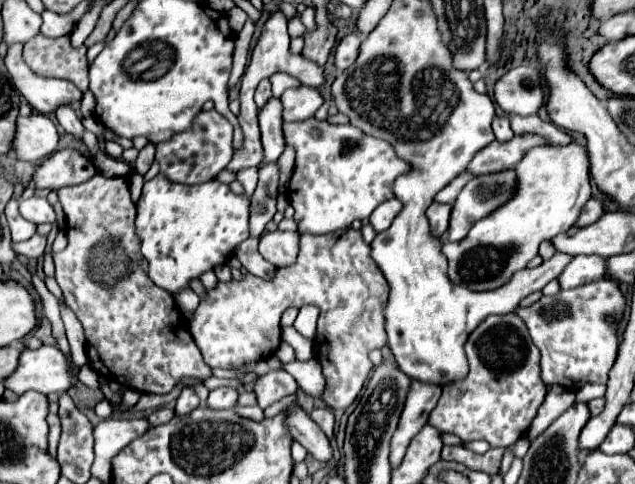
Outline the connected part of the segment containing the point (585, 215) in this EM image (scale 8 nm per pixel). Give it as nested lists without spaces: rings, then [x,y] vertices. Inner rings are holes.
[[[590,199],[586,203],[586,209],[582,211],[582,217],[578,219],[578,227],[586,227],[586,225],[592,225],[594,221],[598,221],[602,217],[604,209],[602,209],[602,203],[598,199]]]

